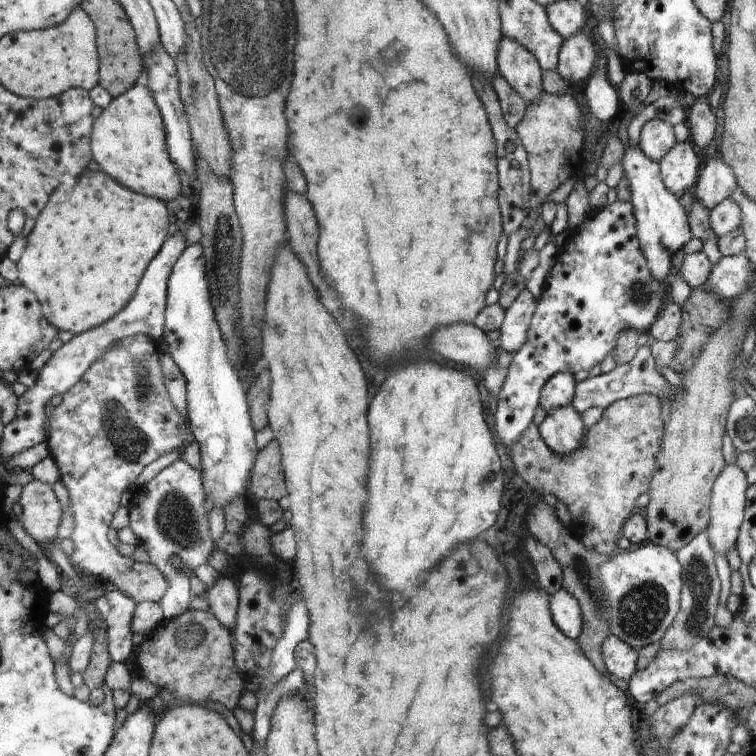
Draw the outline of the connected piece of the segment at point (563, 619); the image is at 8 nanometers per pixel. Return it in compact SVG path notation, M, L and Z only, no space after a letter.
M564 587L550 595L550 614L554 624L567 637L577 640L582 632L582 610L572 594L568 594Z

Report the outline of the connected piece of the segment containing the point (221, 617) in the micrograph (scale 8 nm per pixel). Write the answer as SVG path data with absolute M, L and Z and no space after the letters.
M228 574L219 576L205 592L205 596L214 616L226 628L234 628L237 623L237 608L240 606L240 589L236 577Z

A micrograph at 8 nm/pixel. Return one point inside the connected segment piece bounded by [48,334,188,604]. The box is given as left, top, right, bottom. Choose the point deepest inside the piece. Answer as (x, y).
(119, 419)

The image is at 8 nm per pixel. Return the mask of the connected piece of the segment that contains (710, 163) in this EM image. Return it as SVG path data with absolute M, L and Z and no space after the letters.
M707 157L706 168L696 186L695 198L710 210L738 188L733 170L722 159L712 157Z

